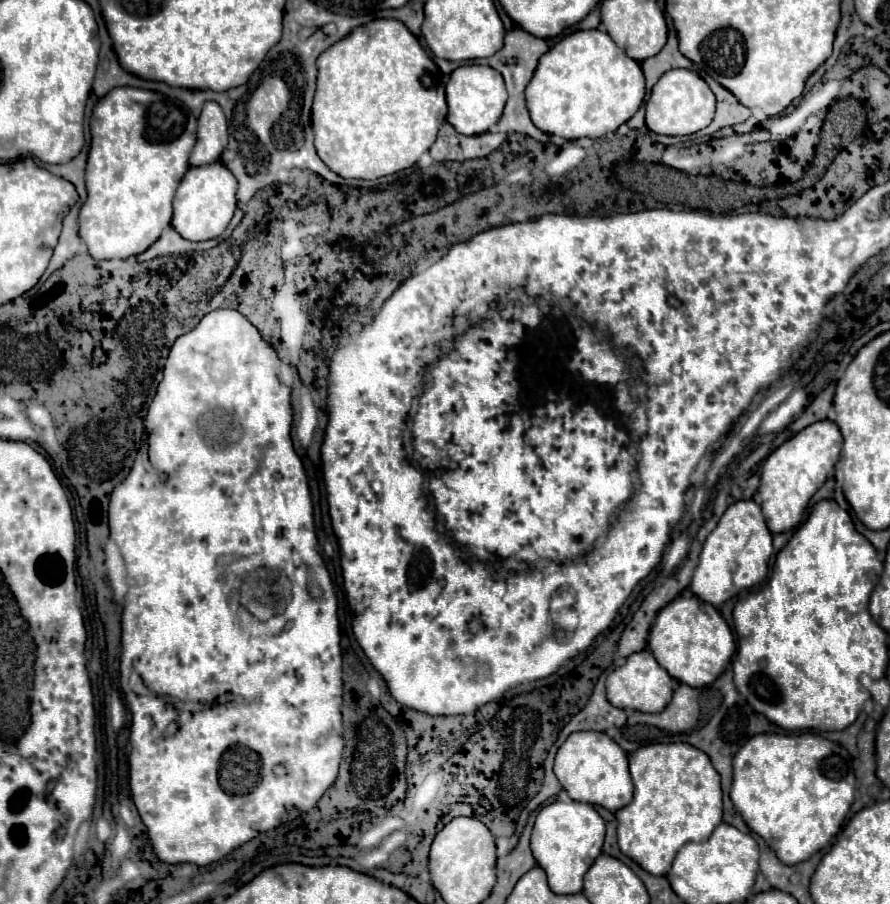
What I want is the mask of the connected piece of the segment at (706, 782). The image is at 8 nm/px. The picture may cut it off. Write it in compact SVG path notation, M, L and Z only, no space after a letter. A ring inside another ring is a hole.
M684 742L648 744L640 746L630 756L630 774L634 782L634 800L616 812L618 820L618 846L624 856L632 858L638 866L654 876L666 876L672 868L676 852L686 842L704 842L712 830L722 822L722 788L720 774L712 768L710 758Z

